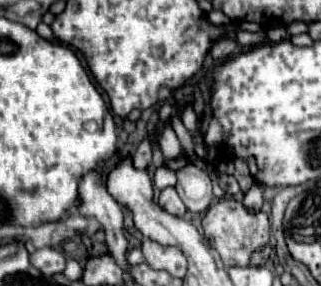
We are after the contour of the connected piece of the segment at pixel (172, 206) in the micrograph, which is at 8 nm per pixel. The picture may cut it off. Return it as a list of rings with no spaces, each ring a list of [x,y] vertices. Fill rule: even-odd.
[[[167,187],[167,189],[161,191],[161,195],[159,195],[159,206],[163,207],[167,213],[177,215],[177,217],[185,215],[185,211],[187,211],[187,207],[185,207],[183,201],[179,199],[175,187]]]

